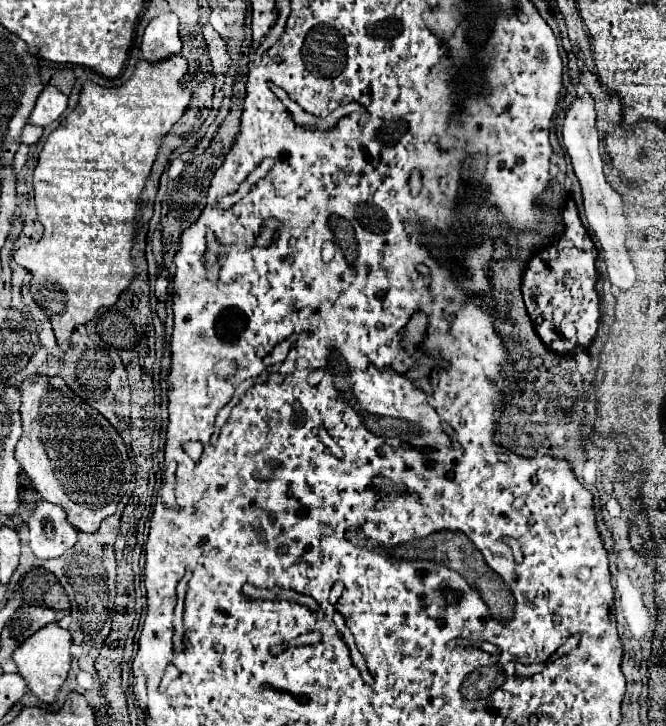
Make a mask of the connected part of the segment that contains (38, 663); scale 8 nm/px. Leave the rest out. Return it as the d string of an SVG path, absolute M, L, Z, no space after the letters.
M51 623L33 633L29 639L23 641L23 645L17 645L17 649L13 651L13 661L17 663L19 675L25 679L29 691L37 695L43 703L53 703L57 699L57 691L63 685L71 667L69 647L71 647L69 631L59 627L57 623Z

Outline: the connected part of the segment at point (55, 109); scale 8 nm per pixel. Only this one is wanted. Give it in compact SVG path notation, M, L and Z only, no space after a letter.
M45 85L31 113L31 123L39 127L47 127L55 119L59 119L65 109L67 109L67 97L57 87Z

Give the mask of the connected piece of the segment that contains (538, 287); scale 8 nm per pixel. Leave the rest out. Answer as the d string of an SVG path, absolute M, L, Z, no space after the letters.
M573 199L567 201L563 211L565 233L561 239L553 241L545 251L531 257L523 273L523 297L533 323L537 323L537 335L549 351L567 357L573 355L577 347L585 349L593 343L597 335L597 325L601 323L599 295L597 295L597 249L583 227Z

